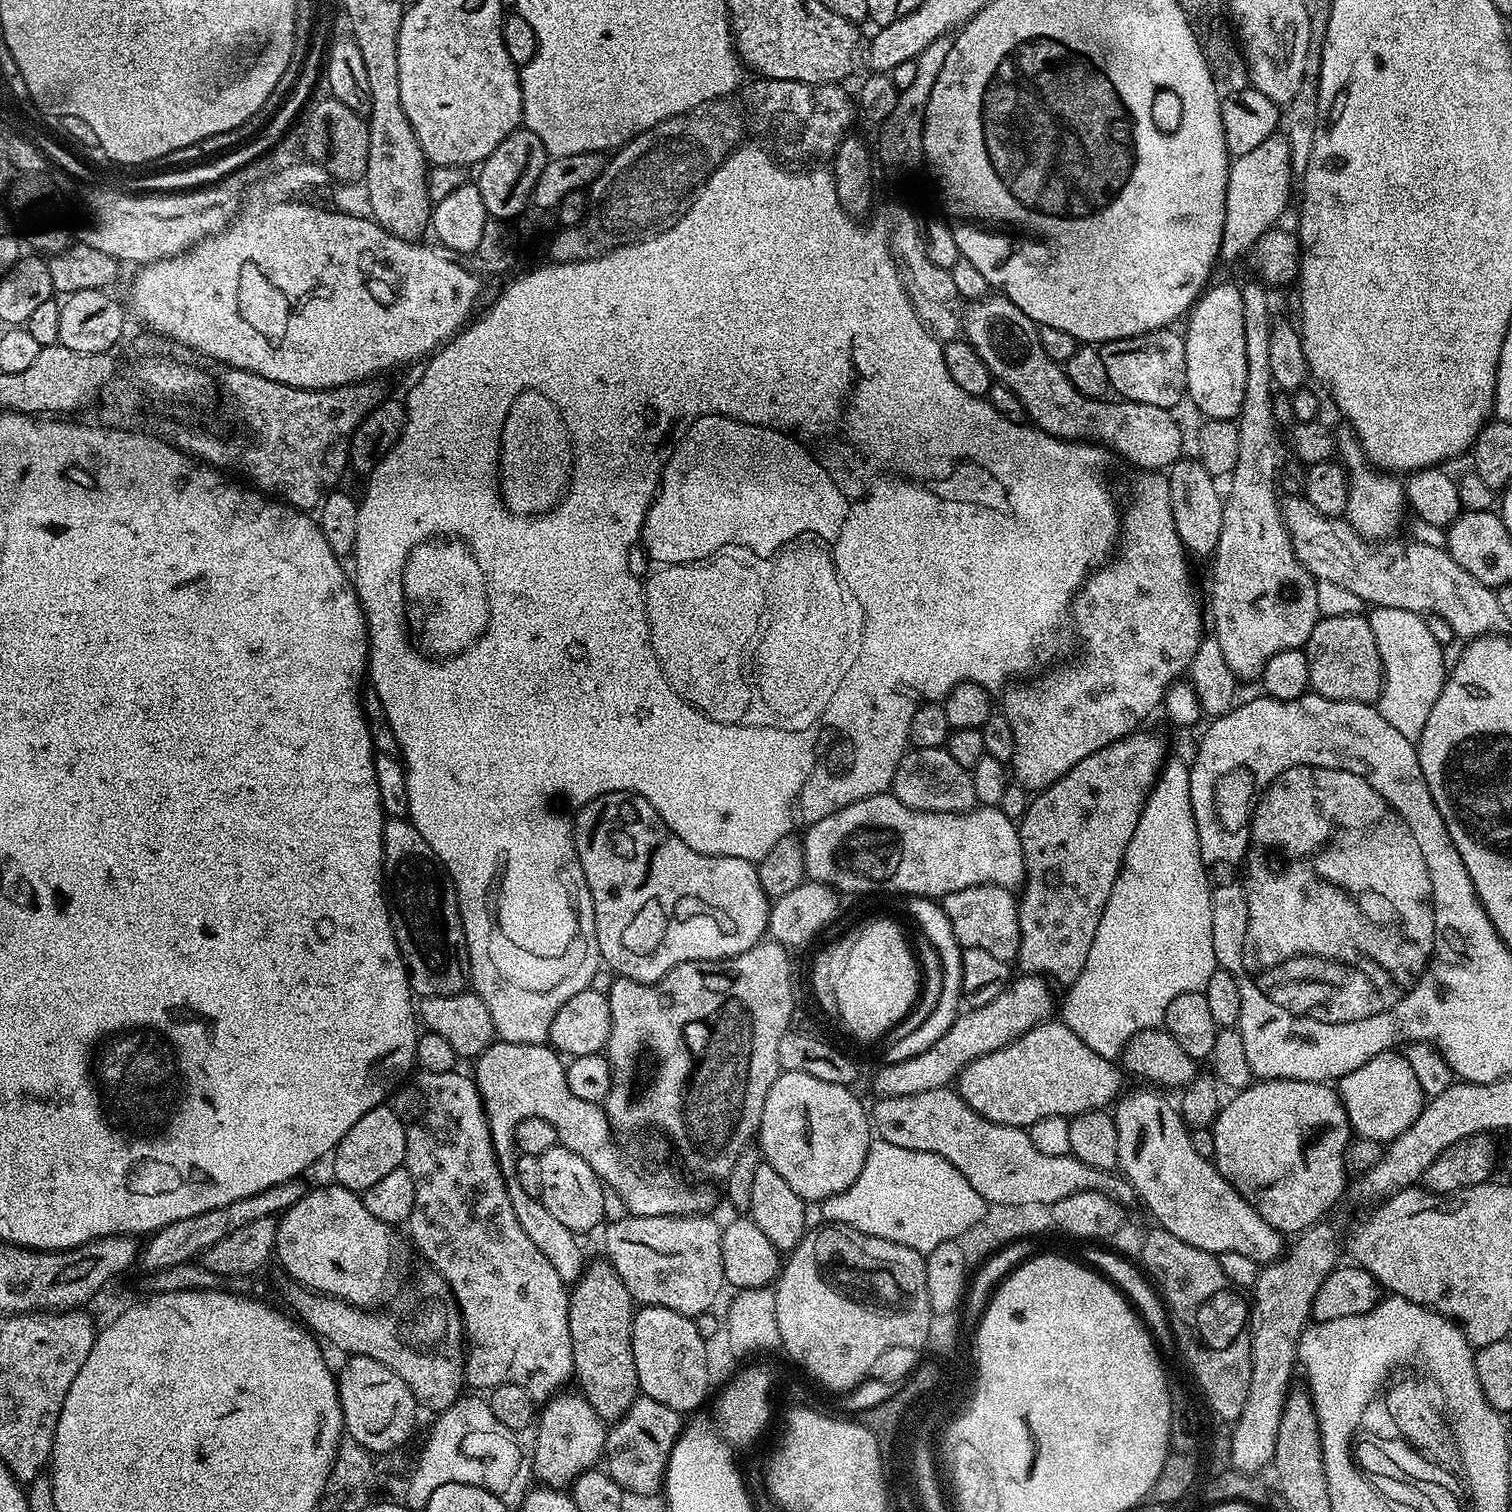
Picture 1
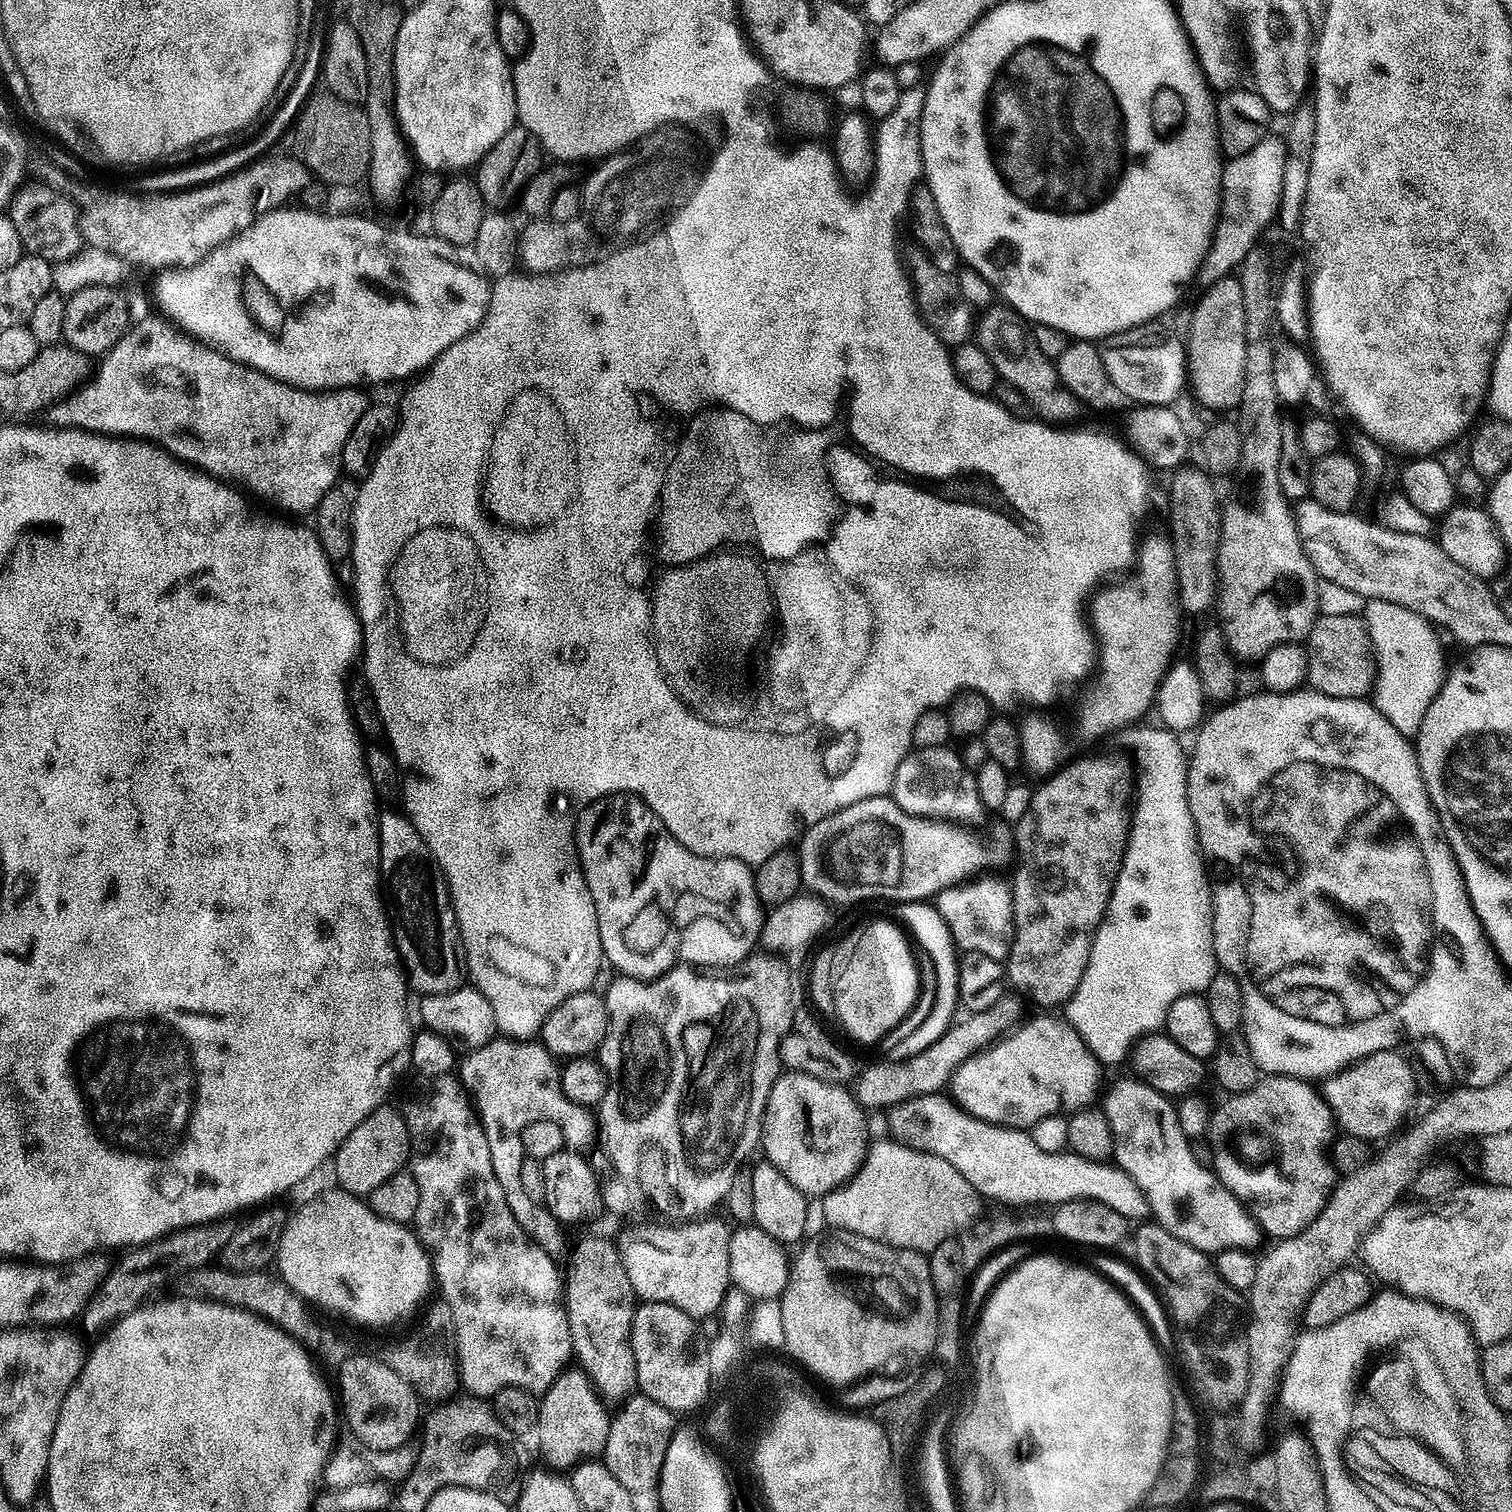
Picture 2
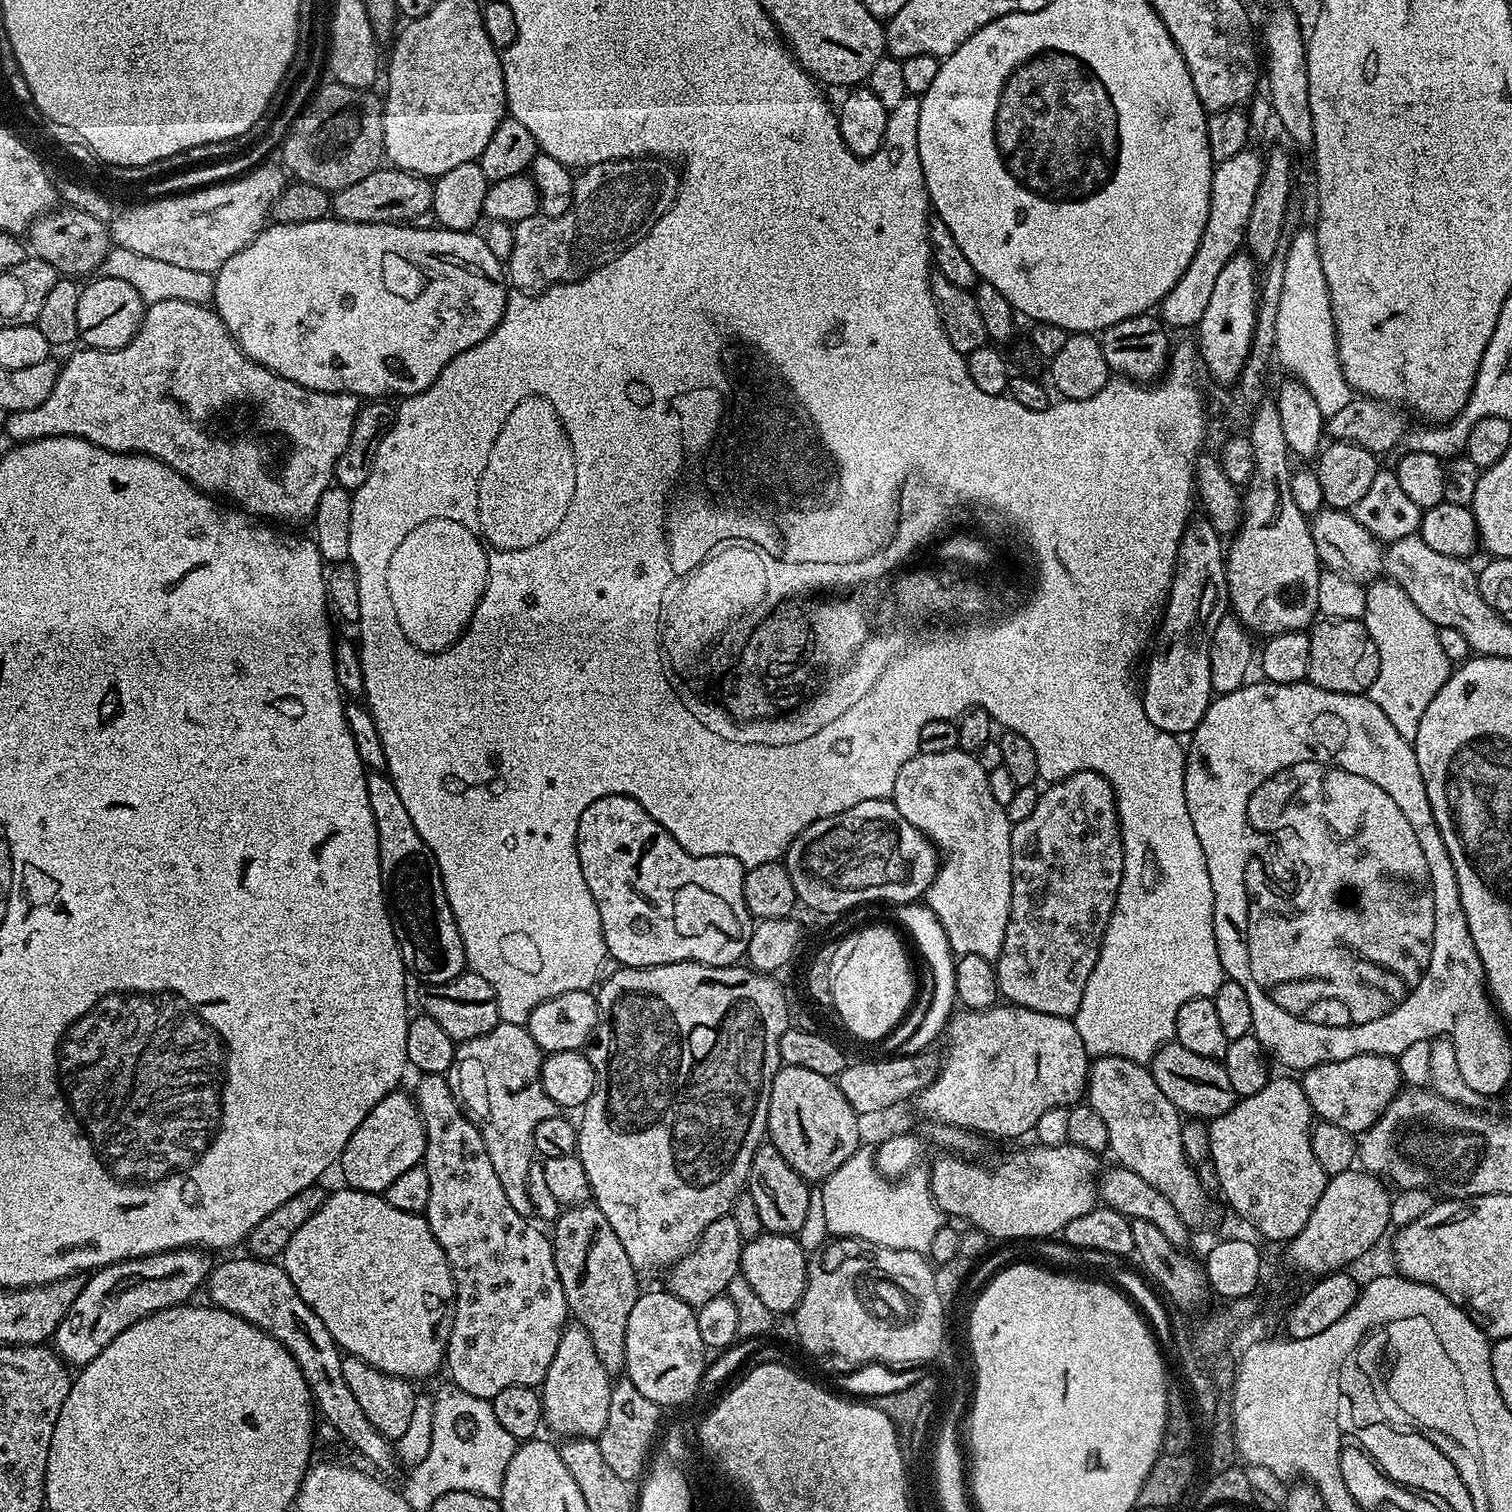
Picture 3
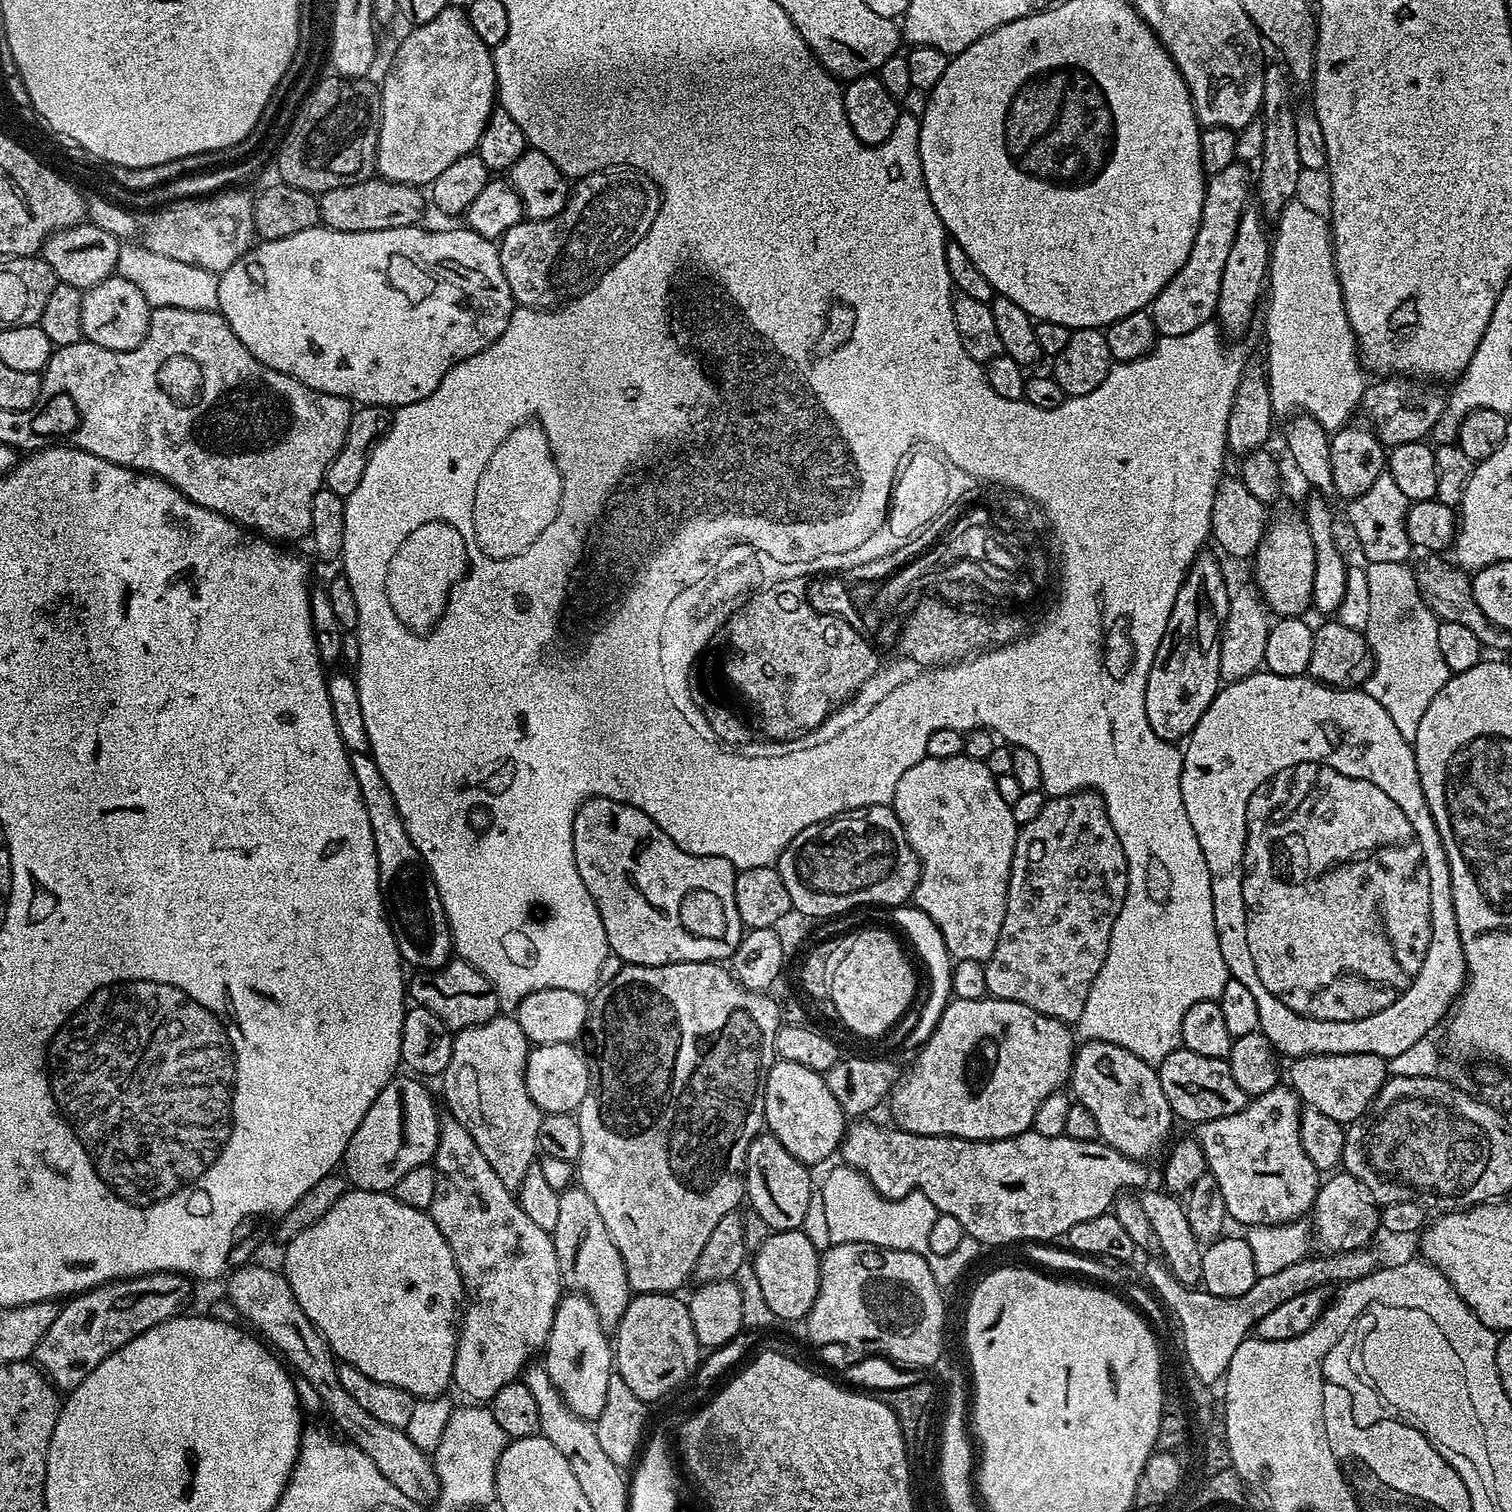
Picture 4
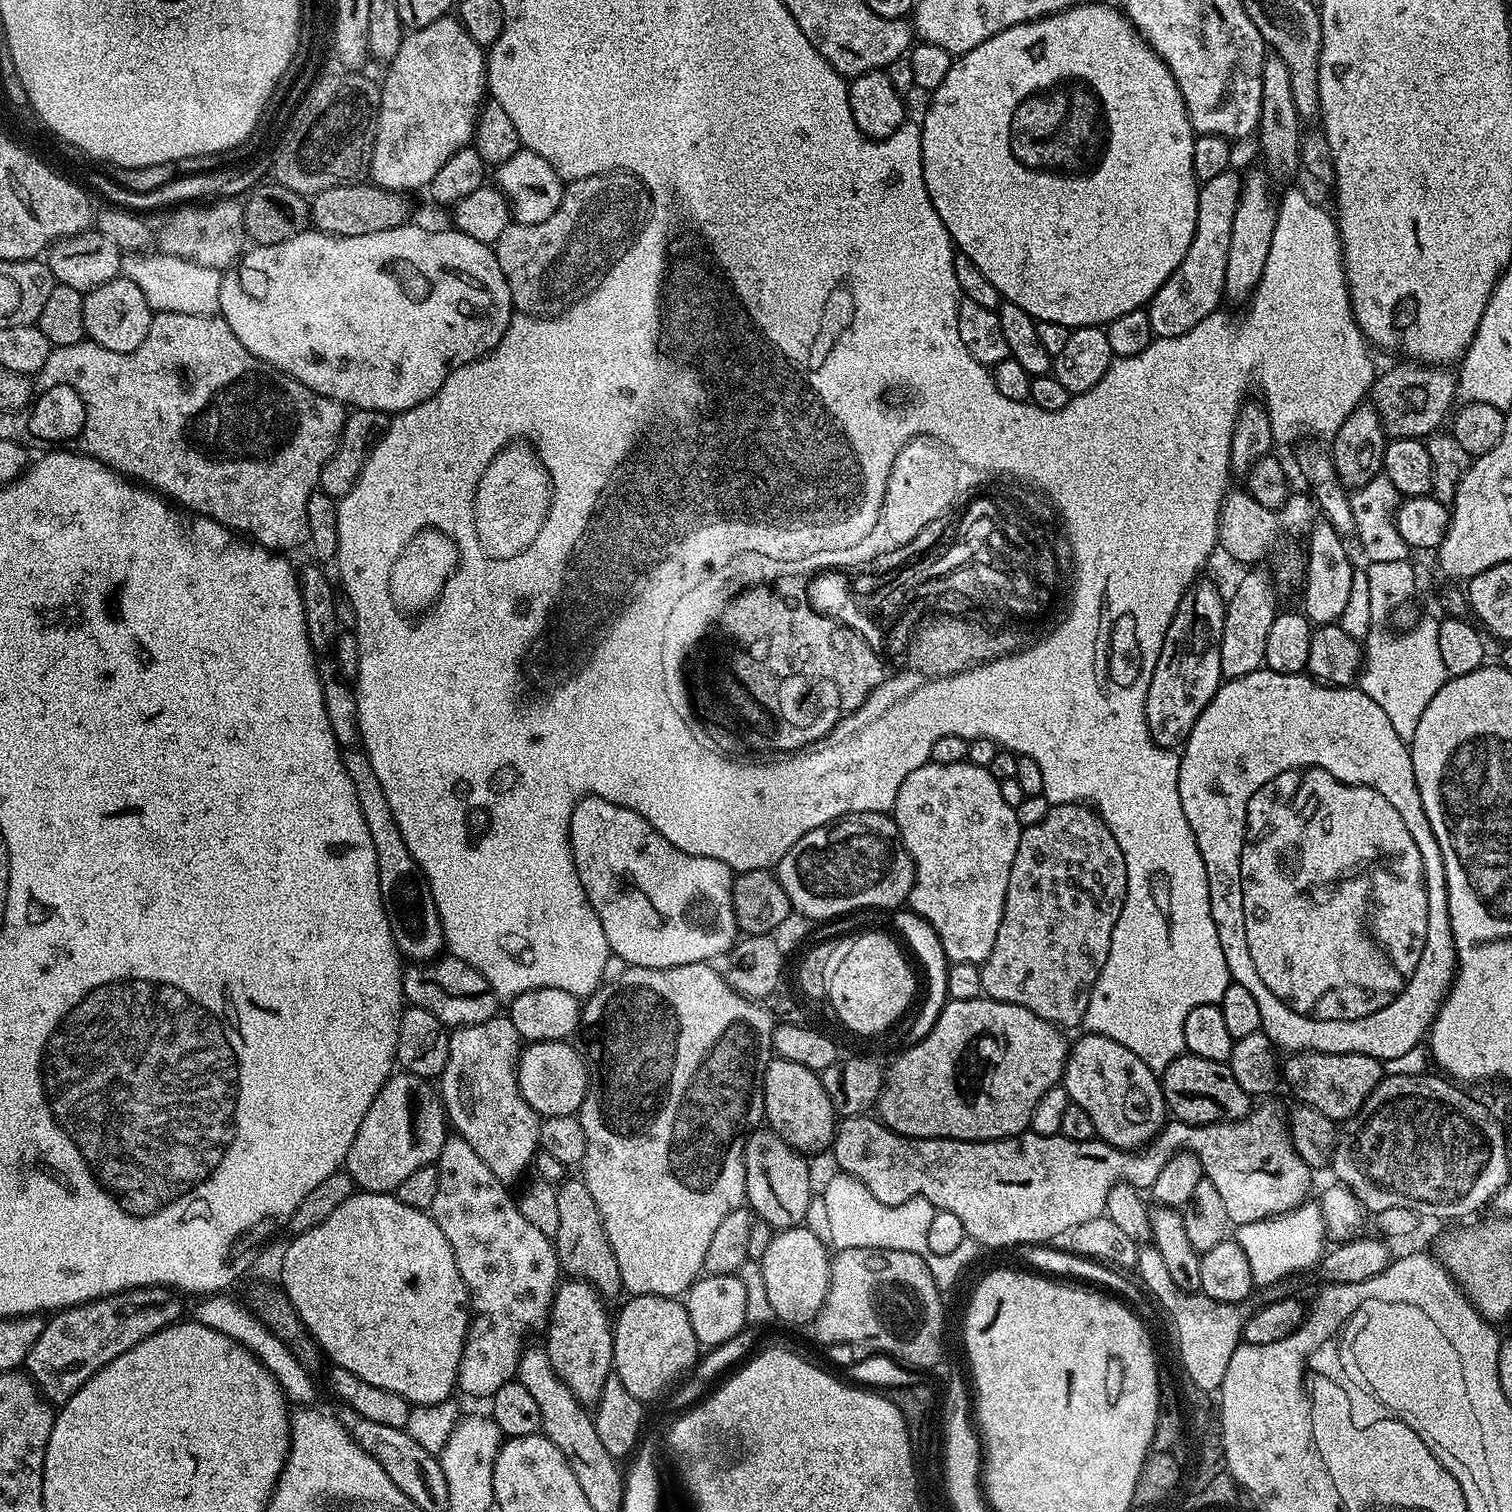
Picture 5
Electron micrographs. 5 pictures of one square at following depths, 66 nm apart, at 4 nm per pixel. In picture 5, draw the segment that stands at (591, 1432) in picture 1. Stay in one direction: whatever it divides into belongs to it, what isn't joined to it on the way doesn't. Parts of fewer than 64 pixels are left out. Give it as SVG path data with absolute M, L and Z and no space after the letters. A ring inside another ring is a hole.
M581 1278L566 1280L557 1283L552 1293L552 1303L546 1321L546 1351L550 1366L554 1366L558 1378L566 1382L569 1390L581 1402L595 1402L600 1399L602 1386L613 1371L613 1325L610 1323L610 1316L608 1320L608 1312L604 1309L603 1302L600 1301L601 1293L589 1281Z

